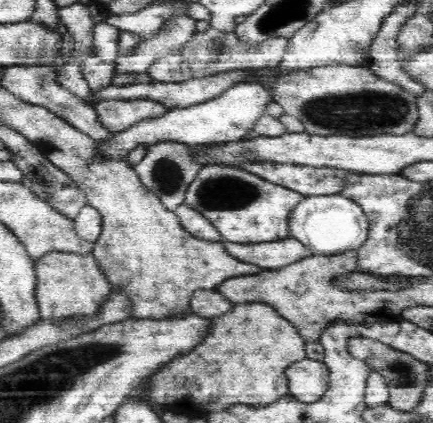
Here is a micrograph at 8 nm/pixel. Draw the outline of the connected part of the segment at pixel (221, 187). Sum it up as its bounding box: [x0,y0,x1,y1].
[184,164,306,244]

